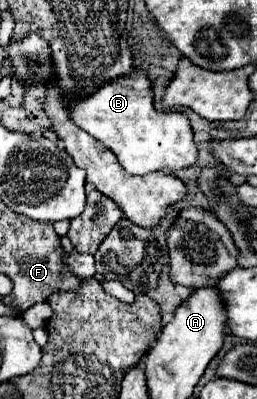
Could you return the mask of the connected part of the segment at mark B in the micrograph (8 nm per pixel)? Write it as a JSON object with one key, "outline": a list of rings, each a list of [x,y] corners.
{"outline":[[[131,71],[107,85],[95,95],[69,103],[73,121],[89,135],[109,147],[125,171],[145,175],[151,171],[175,173],[197,163],[197,143],[185,113],[159,113],[153,107],[153,91],[143,71]]]}

